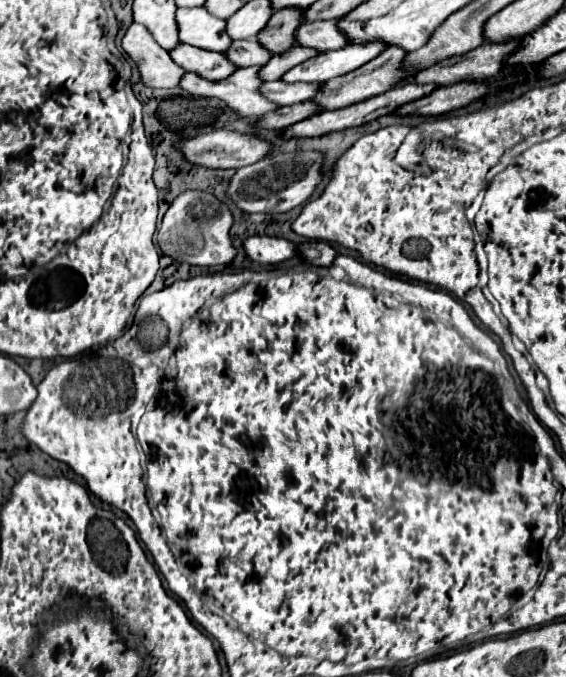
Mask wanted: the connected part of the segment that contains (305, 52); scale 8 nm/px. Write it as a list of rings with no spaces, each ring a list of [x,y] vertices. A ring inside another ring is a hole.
[[[292,46],[290,50],[272,56],[272,60],[270,60],[266,66],[262,66],[260,78],[266,80],[266,82],[268,82],[268,80],[280,80],[282,74],[286,74],[286,70],[294,68],[296,64],[300,64],[300,62],[304,62],[304,60],[314,58],[316,54],[318,54],[318,52],[316,52],[316,50],[310,50],[308,46]]]

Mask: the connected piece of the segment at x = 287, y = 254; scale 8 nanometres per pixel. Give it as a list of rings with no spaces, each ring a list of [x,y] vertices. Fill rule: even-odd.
[[[250,236],[244,248],[248,258],[258,264],[280,264],[298,254],[298,244],[276,236]]]

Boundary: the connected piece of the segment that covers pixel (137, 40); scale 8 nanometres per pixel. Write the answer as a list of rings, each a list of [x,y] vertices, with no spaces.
[[[132,24],[122,40],[122,48],[136,62],[140,78],[150,88],[178,88],[184,70],[154,42],[152,34],[142,24]]]

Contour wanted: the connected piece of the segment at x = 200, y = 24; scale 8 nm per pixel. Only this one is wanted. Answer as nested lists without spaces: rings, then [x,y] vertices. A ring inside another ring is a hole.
[[[178,8],[176,22],[180,42],[204,50],[226,52],[232,38],[226,34],[226,20],[214,18],[206,8]]]

